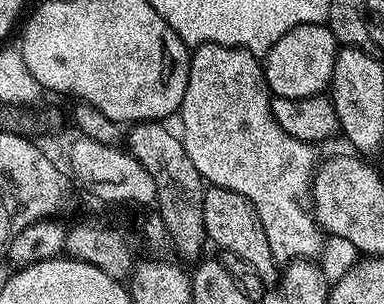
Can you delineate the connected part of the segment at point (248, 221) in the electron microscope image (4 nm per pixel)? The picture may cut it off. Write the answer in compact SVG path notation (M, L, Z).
M210 187L202 194L202 210L207 238L213 244L215 241L222 253L240 255L240 259L256 270L256 275L260 275L267 287L279 284L280 262L272 255L272 247L268 247L268 235L264 235L264 227L260 227L260 215L256 215L256 207L252 207L248 198L224 187Z

